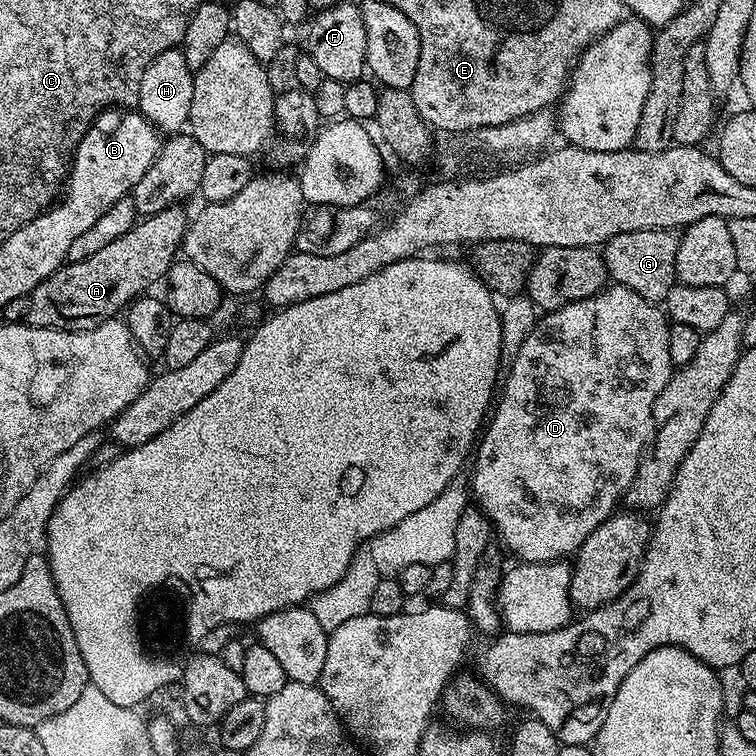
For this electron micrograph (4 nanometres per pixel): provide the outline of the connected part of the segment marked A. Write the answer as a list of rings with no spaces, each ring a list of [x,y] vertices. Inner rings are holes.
[[[173,206],[162,210],[153,216],[143,217],[122,238],[114,238],[110,246],[102,246],[98,254],[90,254],[85,260],[73,260],[64,263],[50,278],[46,278],[27,297],[27,323],[35,328],[60,328],[63,332],[81,332],[90,330],[102,322],[113,319],[123,313],[137,296],[145,295],[151,284],[159,285],[167,276],[172,261],[177,259],[184,243],[184,231],[188,229],[189,213],[183,212],[183,207]]]

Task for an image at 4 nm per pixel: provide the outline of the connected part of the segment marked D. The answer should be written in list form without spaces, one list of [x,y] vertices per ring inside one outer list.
[[[608,286],[603,292],[594,294],[582,302],[570,302],[558,310],[541,315],[536,321],[534,330],[528,332],[528,337],[522,342],[522,350],[518,350],[514,362],[507,365],[498,399],[490,412],[490,419],[475,445],[474,463],[471,465],[472,480],[470,479],[471,499],[487,516],[498,540],[517,556],[515,558],[517,561],[526,564],[546,564],[571,557],[582,546],[582,542],[586,542],[586,538],[594,534],[596,527],[617,511],[616,503],[619,500],[621,503],[625,499],[627,490],[636,477],[638,466],[649,451],[656,435],[658,427],[658,420],[654,415],[656,399],[658,394],[662,394],[666,382],[670,382],[674,371],[669,353],[669,327],[669,317],[657,305],[634,294],[634,290],[629,288]]]

